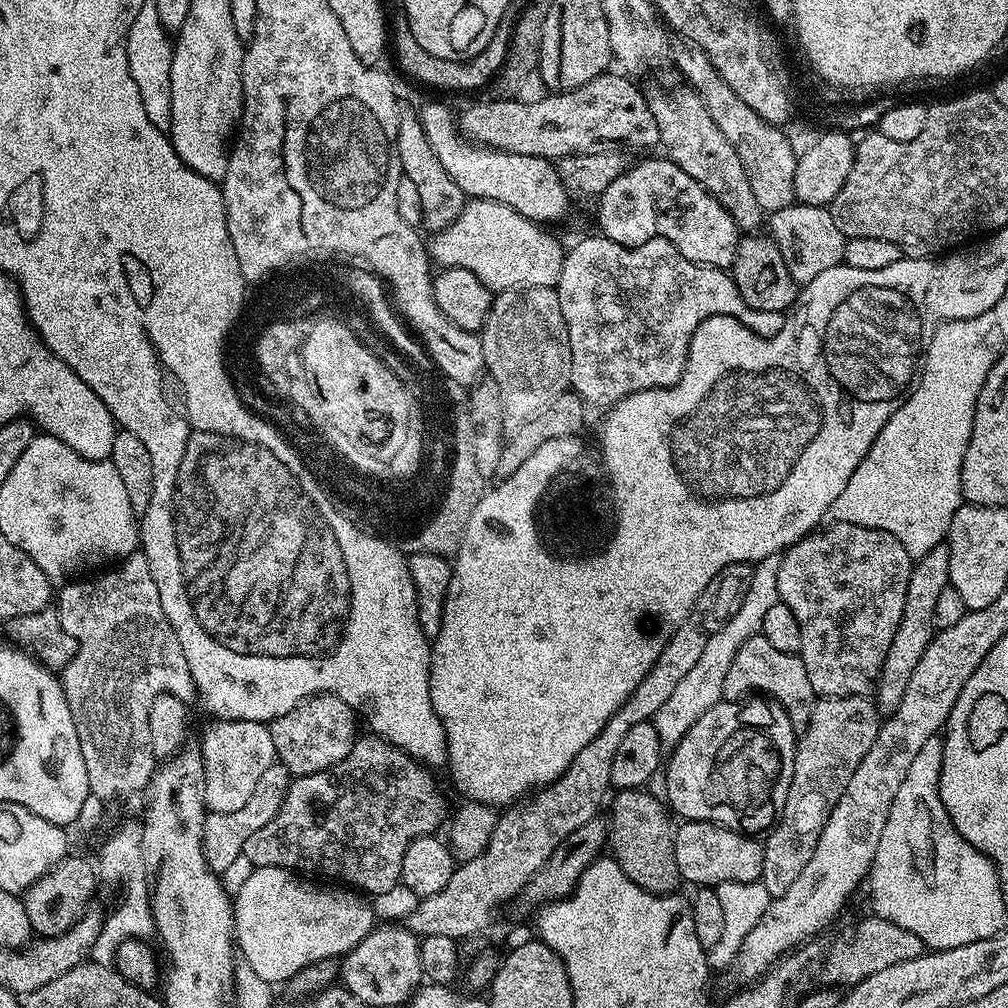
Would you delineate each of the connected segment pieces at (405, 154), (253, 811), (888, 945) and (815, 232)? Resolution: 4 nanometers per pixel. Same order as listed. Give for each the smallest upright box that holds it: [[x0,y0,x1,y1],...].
[[396,111,466,234],[204,763,290,874],[824,914,924,986],[766,202,845,286]]

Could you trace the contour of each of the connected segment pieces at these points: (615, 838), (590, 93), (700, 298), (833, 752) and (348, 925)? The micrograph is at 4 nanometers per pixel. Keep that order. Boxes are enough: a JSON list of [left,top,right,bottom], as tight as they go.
[[606,788,682,893],[458,70,660,162],[555,234,786,410],[759,696,881,897],[234,867,376,984]]

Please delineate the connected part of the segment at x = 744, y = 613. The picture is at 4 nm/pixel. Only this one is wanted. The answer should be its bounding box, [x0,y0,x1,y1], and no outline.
[651,556,780,746]

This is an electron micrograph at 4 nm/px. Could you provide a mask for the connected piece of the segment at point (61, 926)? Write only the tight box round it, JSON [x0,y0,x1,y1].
[22,855,98,934]

